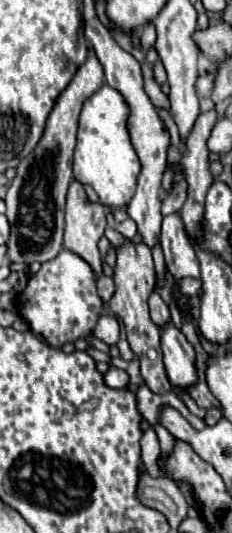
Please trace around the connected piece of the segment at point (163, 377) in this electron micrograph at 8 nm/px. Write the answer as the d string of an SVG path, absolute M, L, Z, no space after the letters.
M124 239L124 243L116 249L116 265L114 265L114 283L116 291L108 301L110 311L124 323L128 343L136 357L140 359L140 373L144 377L144 383L154 391L154 393L166 393L172 391L171 384L164 369L162 361L162 351L160 351L160 327L152 323L148 315L148 295L154 289L154 263L152 263L152 253L146 243L134 243L130 239Z

